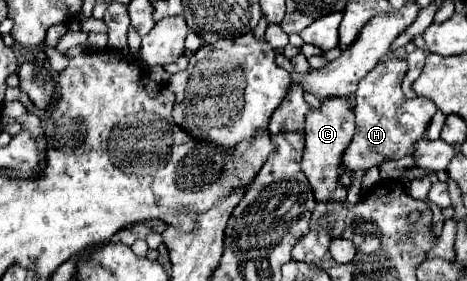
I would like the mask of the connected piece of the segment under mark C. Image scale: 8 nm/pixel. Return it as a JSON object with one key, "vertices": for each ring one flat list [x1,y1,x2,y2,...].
{"vertices":[[332,97,322,101,322,107,310,109,306,117,306,147,302,157,302,173,308,177,316,201,318,203,344,203,346,201,346,187,338,183,342,175,342,155,346,147,350,145,350,139,354,137,356,125,354,125,354,113,348,109,348,99]]}

